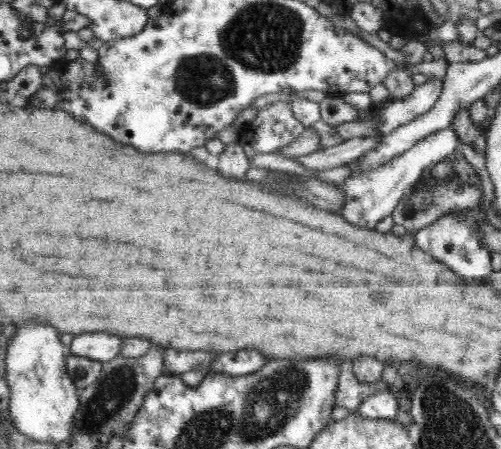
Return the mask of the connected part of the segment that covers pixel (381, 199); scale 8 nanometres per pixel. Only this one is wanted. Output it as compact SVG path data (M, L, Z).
M453 127L438 130L430 136L426 136L424 140L420 140L410 150L391 158L383 165L348 177L341 185L346 194L346 205L340 214L353 226L375 230L378 222L392 214L396 205L404 198L404 194L424 181L422 178L424 170L444 160L458 147L461 147L461 142Z

